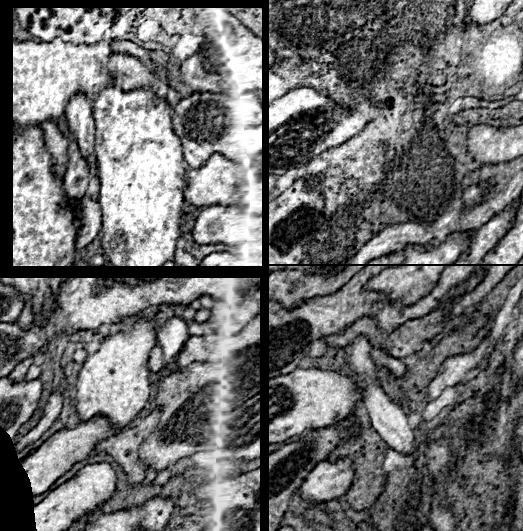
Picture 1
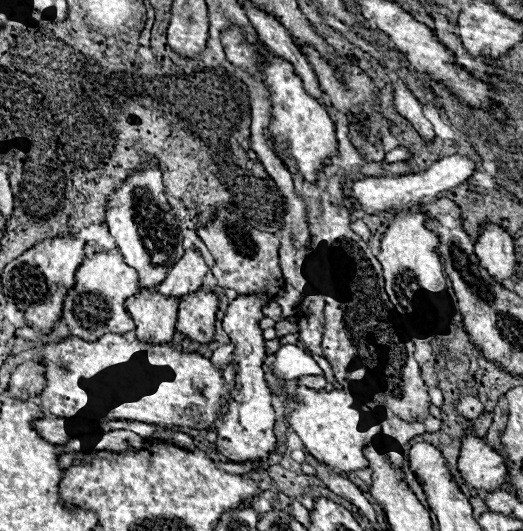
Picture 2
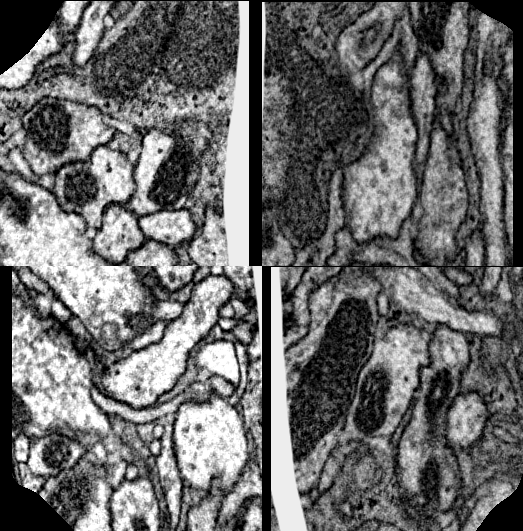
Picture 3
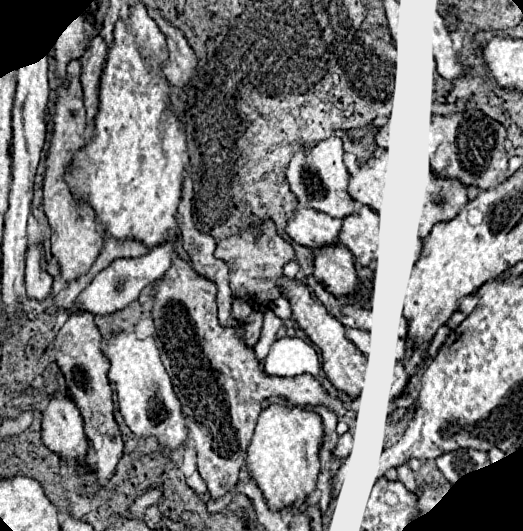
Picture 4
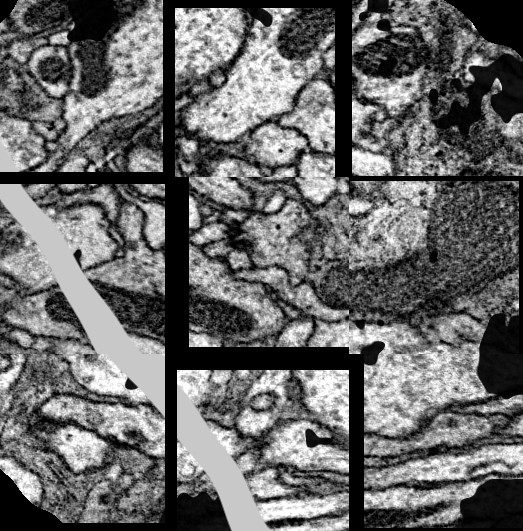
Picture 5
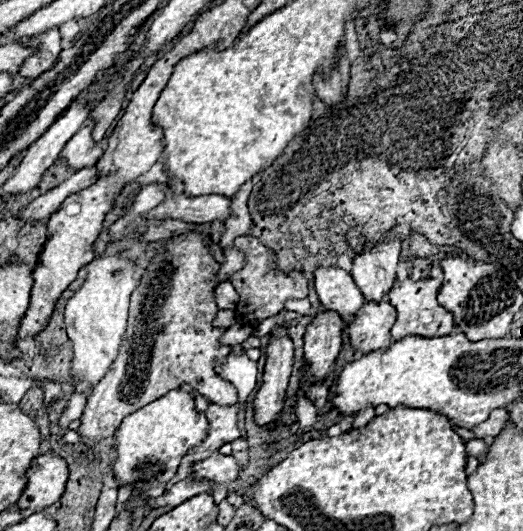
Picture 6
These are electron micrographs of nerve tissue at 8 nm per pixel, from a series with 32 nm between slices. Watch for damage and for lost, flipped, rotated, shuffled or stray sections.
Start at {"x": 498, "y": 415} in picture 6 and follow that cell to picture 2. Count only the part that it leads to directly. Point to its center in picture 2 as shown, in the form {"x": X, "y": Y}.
{"x": 57, "y": 431}

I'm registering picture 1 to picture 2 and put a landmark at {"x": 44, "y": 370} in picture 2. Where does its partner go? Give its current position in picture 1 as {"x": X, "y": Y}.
{"x": 135, "y": 85}

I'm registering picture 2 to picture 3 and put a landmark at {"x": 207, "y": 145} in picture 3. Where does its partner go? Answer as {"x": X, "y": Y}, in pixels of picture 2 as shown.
{"x": 161, "y": 191}

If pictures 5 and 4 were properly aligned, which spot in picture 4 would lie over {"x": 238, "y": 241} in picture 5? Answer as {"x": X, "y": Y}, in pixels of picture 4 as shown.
{"x": 258, "y": 307}

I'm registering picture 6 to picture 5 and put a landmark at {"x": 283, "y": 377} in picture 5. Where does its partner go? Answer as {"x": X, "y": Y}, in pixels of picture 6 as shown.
{"x": 181, "y": 198}

